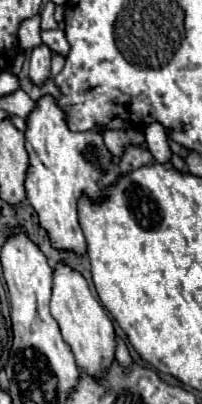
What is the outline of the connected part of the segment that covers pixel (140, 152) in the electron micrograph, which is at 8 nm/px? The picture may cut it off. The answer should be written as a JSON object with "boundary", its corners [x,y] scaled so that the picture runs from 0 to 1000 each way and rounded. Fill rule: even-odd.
{"boundary":[[[629,361],[609,371],[609,386],[599,386],[599,401],[589,401],[589,416],[609,431],[668,421],[668,416],[698,416],[698,411],[728,411],[757,401],[757,386],[728,366],[708,361]]]}

